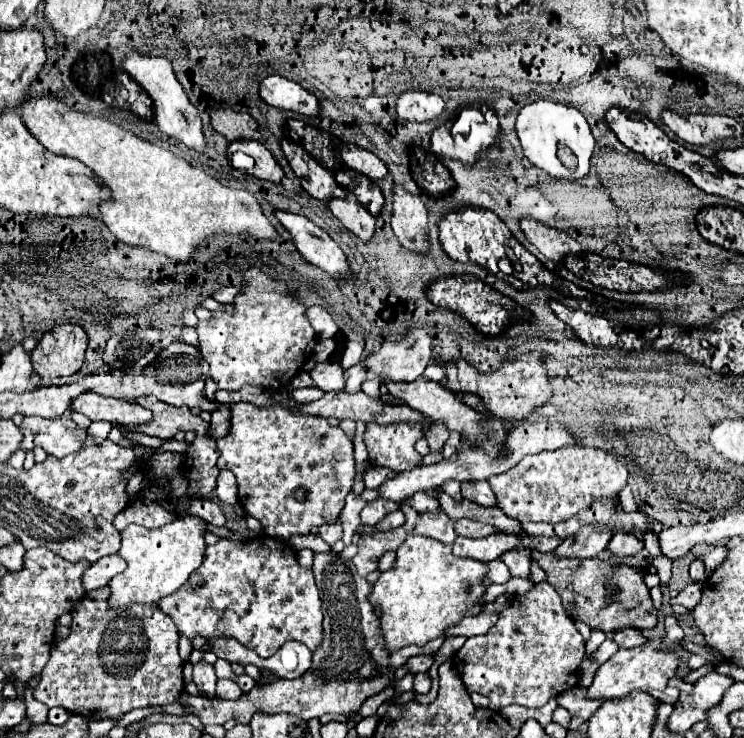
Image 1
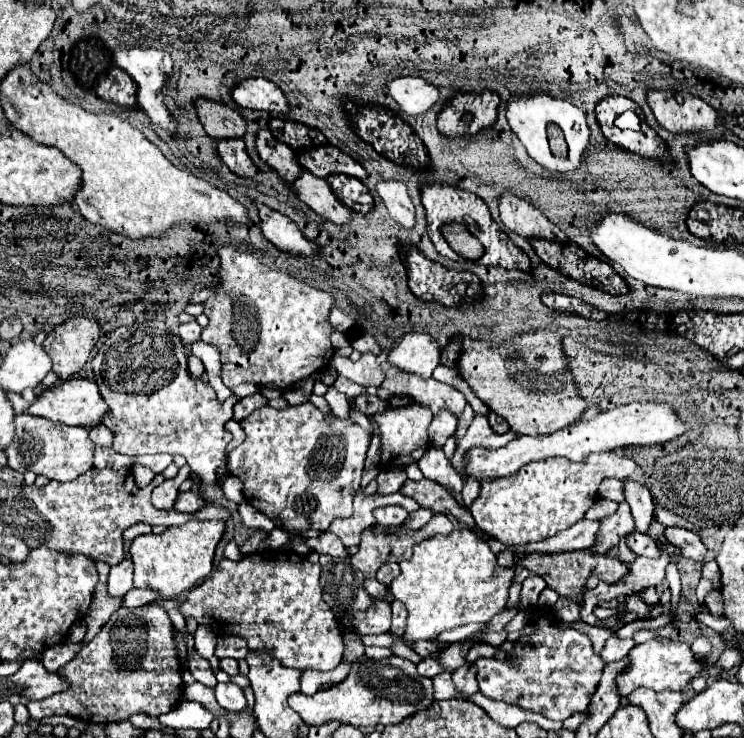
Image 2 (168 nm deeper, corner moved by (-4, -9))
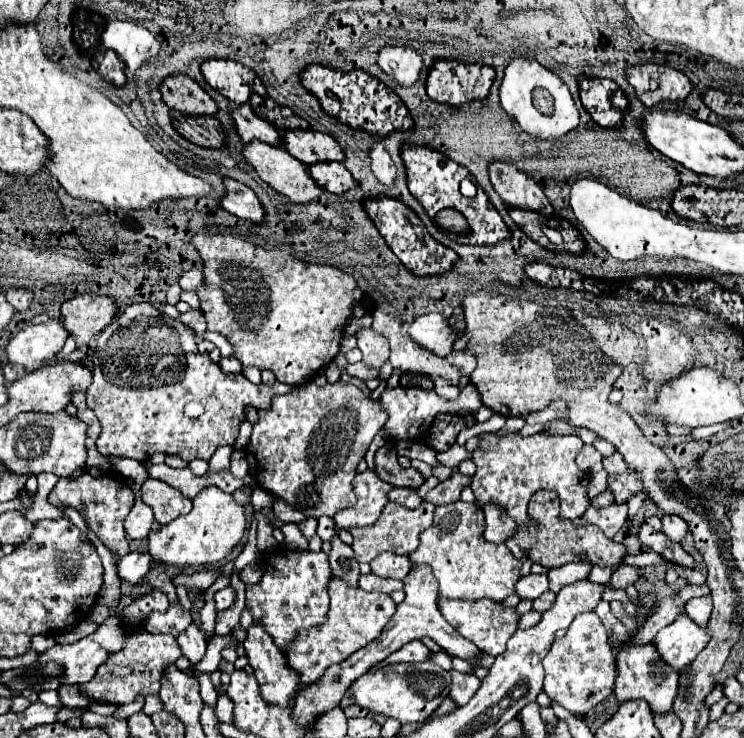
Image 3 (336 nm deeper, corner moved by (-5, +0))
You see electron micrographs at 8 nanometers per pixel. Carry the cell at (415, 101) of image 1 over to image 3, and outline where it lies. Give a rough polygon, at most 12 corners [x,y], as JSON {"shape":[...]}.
{"shape":[[383,46],[377,64],[403,86],[423,68],[419,52]]}

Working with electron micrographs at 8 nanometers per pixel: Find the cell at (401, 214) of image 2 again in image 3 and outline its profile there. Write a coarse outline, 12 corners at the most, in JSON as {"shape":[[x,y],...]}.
{"shape":[[381,142],[371,144],[371,170],[393,186],[397,170]]}

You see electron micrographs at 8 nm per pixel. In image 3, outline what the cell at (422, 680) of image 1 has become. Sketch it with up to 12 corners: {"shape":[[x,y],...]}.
{"shape":[[451,670],[451,700],[465,706],[479,688],[475,674]]}

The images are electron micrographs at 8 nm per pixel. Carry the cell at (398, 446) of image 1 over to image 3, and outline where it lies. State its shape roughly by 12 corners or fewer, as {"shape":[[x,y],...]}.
{"shape":[[473,384],[457,400],[415,386],[385,388],[385,430],[393,440],[417,438],[439,412],[477,412]]}

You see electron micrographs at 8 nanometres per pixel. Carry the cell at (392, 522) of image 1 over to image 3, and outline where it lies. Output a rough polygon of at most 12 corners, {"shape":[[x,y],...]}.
{"shape":[[455,472],[437,484],[425,500],[435,506],[457,502],[471,476]]}

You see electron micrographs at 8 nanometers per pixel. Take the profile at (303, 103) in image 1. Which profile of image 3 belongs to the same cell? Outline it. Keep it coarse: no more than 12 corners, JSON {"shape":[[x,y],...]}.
{"shape":[[209,58],[201,74],[235,104],[265,96],[257,74],[239,62]]}

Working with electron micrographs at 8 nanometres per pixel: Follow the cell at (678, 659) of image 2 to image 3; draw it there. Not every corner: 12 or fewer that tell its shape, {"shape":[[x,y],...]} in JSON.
{"shape":[[687,614],[653,640],[677,672],[709,642],[707,628]]}

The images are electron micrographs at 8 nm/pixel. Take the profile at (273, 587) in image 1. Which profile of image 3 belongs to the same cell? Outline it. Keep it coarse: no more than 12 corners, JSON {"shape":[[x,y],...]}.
{"shape":[[277,552],[247,586],[253,620],[283,650],[325,622],[325,552]]}

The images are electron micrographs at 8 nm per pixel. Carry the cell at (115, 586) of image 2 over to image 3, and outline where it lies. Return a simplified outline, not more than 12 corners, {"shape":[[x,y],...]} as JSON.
{"shape":[[129,552],[119,578],[139,584],[151,568],[149,554]]}

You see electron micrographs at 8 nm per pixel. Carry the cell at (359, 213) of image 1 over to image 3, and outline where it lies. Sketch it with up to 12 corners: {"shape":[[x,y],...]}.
{"shape":[[259,140],[243,158],[275,192],[305,204],[323,190],[283,146]]}

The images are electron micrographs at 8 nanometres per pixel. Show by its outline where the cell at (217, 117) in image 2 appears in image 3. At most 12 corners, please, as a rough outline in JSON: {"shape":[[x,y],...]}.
{"shape":[[187,74],[161,84],[163,102],[187,116],[215,114],[217,104]]}

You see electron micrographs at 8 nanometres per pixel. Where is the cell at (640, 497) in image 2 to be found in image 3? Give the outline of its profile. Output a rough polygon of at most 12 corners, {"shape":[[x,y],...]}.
{"shape":[[619,452],[603,458],[607,474],[623,474],[627,464]]}

